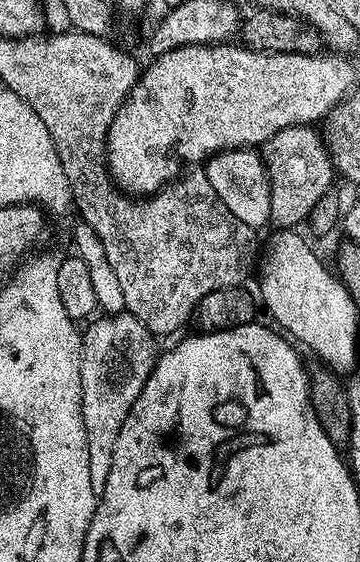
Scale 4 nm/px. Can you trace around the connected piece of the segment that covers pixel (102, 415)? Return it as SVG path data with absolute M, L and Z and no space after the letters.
M127 311L117 315L99 315L85 325L80 358L82 417L88 442L88 474L92 474L92 490L95 494L104 490L108 470L112 470L116 434L120 434L124 418L128 418L136 398L140 398L140 390L144 390L154 369L154 362L160 355L159 349L154 349L154 343L154 333Z

